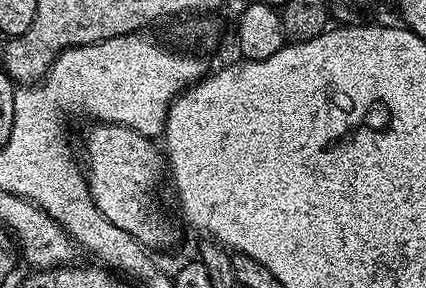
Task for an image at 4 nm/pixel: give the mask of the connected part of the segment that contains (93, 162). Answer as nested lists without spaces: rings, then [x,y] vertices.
[[[93,121],[92,126],[84,134],[84,158],[82,154],[82,166],[86,171],[86,177],[88,180],[88,191],[90,196],[94,200],[94,204],[98,208],[98,212],[102,212],[102,216],[106,216],[106,220],[110,220],[110,224],[114,224],[114,228],[122,228],[122,232],[130,232],[130,236],[137,238],[141,244],[145,246],[149,251],[157,252],[156,250],[164,250],[167,246],[172,246],[180,238],[180,230],[167,218],[166,215],[160,214],[156,210],[156,202],[153,197],[156,194],[156,189],[159,188],[160,182],[165,181],[166,178],[166,155],[159,145],[153,139],[142,136],[138,132],[134,132],[134,128],[126,128],[125,126],[119,126],[113,122],[98,122]]]

